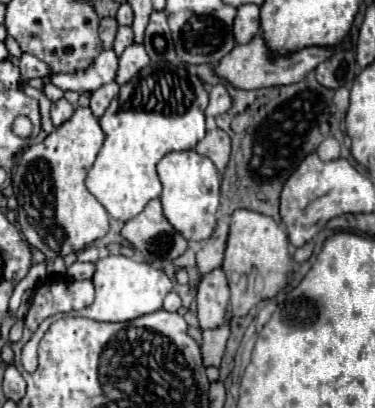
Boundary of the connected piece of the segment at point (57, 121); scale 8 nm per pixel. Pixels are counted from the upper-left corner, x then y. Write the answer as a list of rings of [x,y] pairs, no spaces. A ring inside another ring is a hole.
[[[64,98],[54,102],[50,108],[50,116],[52,116],[52,124],[58,128],[62,122],[66,122],[70,116],[74,114],[74,106],[68,104]]]

